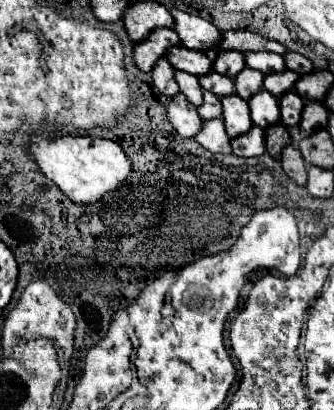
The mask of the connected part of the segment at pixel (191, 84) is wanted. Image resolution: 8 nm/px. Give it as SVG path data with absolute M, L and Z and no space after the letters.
M177 70L177 72L175 72L175 80L177 80L181 92L187 96L187 100L189 100L191 104L195 104L195 106L203 104L203 88L201 88L197 76L193 76L193 74L189 74L189 72Z

